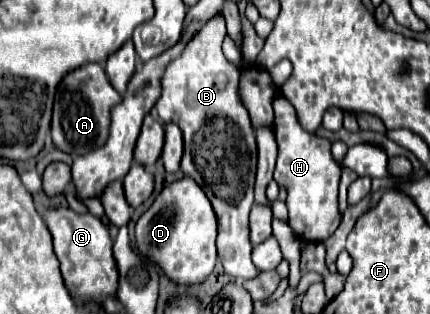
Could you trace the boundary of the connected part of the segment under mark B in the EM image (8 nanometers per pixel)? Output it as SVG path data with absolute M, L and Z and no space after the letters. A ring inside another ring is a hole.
M213 18L203 26L203 32L199 32L199 36L187 44L183 54L167 66L161 78L163 94L155 104L155 110L163 122L173 122L183 132L185 150L181 170L203 188L209 202L213 204L219 222L217 252L225 272L229 276L249 280L259 274L251 262L247 224L249 210L253 206L257 146L247 110L243 104L239 104L237 96L239 70L237 66L229 64L221 52L223 36L223 18ZM221 136L231 136L231 154L225 152Z

